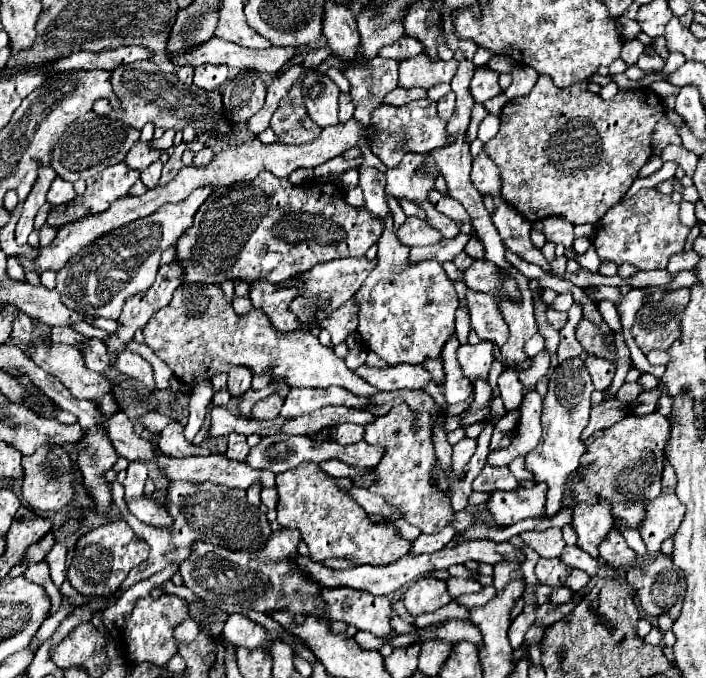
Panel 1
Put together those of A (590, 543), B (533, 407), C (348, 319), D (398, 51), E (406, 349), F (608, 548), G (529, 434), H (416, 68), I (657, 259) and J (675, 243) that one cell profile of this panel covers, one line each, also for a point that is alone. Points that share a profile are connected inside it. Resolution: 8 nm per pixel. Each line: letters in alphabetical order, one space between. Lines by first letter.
A
B G
C
D
E
F
H
I J

